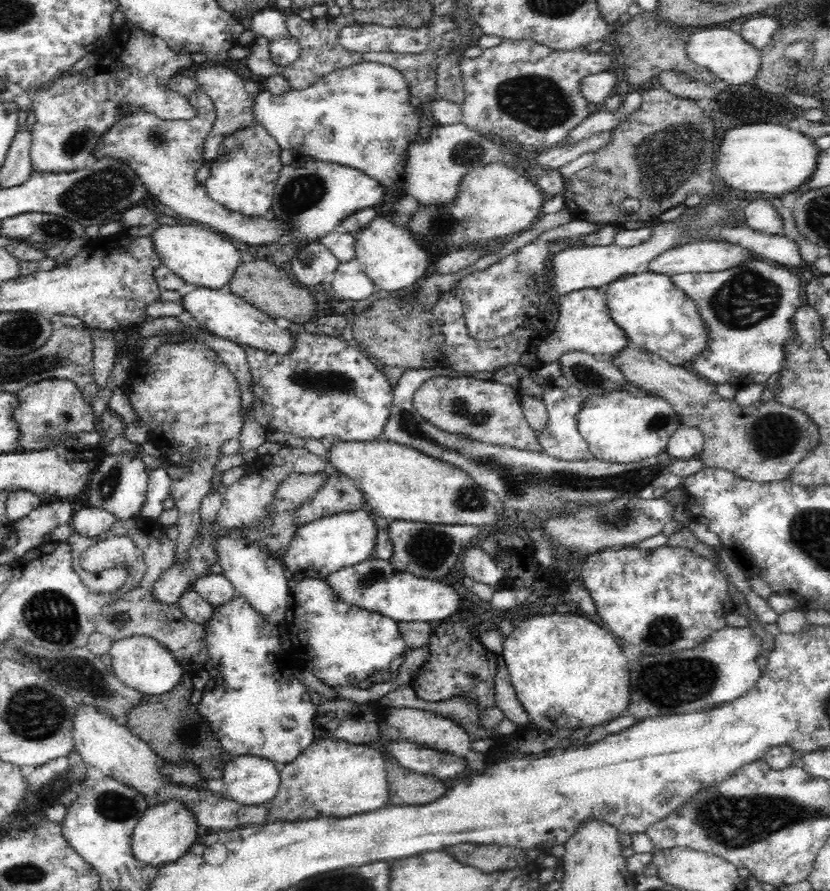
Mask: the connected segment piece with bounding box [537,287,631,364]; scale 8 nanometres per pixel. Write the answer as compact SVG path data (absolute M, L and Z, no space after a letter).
M604 288L576 290L558 297L557 301L559 306L558 313L555 314L556 327L537 350L542 364L556 362L567 350L580 350L597 358L610 359L628 348L630 338L610 316L609 308L605 304Z

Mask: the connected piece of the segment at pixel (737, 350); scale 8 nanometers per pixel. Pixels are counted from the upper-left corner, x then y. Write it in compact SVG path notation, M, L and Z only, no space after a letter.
M761 259L720 272L687 272L669 277L676 288L685 292L697 304L701 321L708 333L708 344L687 364L689 371L714 384L730 381L738 388L750 383L764 384L770 375L779 373L786 362L788 346L796 338L792 320L804 305L803 286L798 274L790 272L788 267Z

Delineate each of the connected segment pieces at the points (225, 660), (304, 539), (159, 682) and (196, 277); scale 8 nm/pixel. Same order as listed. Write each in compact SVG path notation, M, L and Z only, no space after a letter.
M240 596L215 610L206 627L208 662L205 670L210 674L199 702L200 715L216 731L218 744L230 758L254 755L283 767L292 764L314 742L316 707L309 697L308 687L294 677L295 665L288 662L280 646L280 626L266 623Z
M362 510L331 514L318 520L304 523L296 530L288 551L279 559L287 569L287 576L300 574L306 578L324 578L338 570L357 566L375 556L379 529L374 511Z
M134 636L118 640L109 650L112 661L110 671L119 682L135 688L144 695L159 695L172 690L184 672L174 655L158 641L146 636Z
M178 224L178 226L158 225L152 232L155 238L156 251L160 254L162 264L187 282L189 288L201 286L220 290L230 286L238 266L244 262L240 250L221 233L205 226Z

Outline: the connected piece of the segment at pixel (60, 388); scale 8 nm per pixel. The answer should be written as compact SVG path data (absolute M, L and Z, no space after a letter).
M48 378L29 384L16 392L17 405L12 411L12 418L18 425L19 435L17 438L20 450L32 450L33 447L44 443L56 441L56 437L48 437L50 434L67 433L90 433L94 431L93 409L85 404L82 392L75 382L66 379Z

